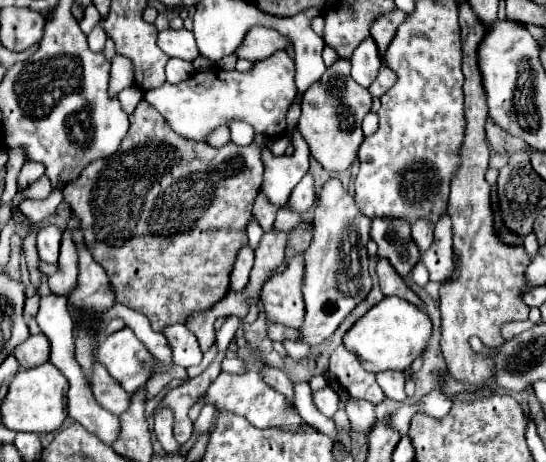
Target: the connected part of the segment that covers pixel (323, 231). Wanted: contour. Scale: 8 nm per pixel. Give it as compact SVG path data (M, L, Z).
M337 179L327 181L313 215L313 243L305 251L303 299L307 315L301 335L307 345L317 345L327 339L339 327L345 315L371 291L371 277L367 271L369 225L371 219L367 219L355 207L353 197L341 187L341 183Z

